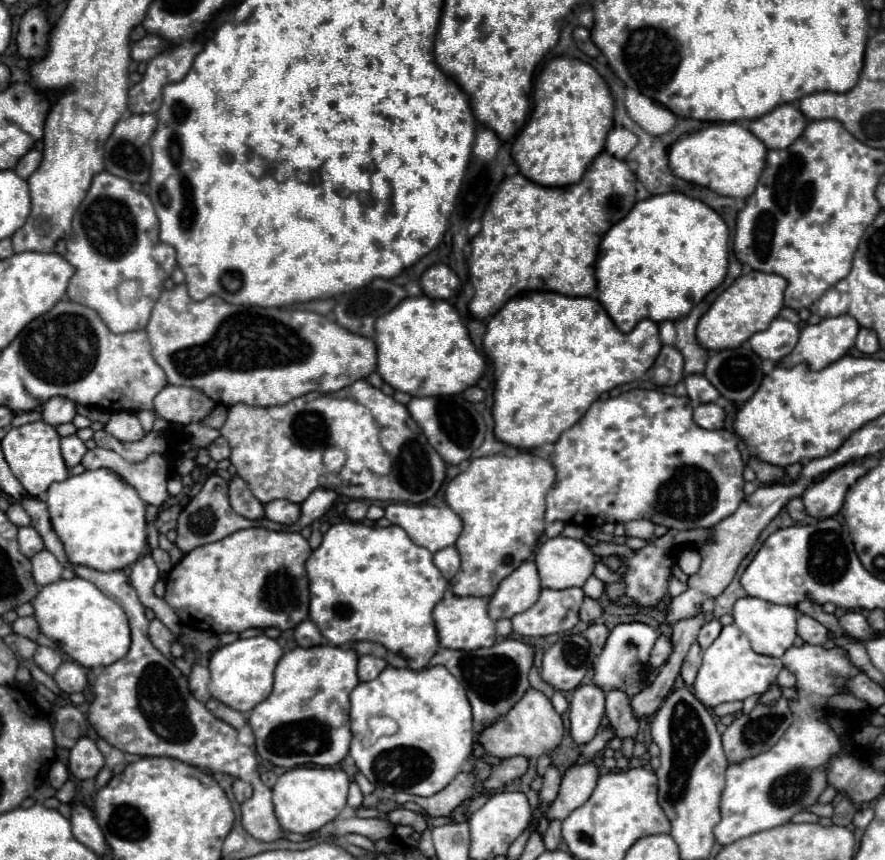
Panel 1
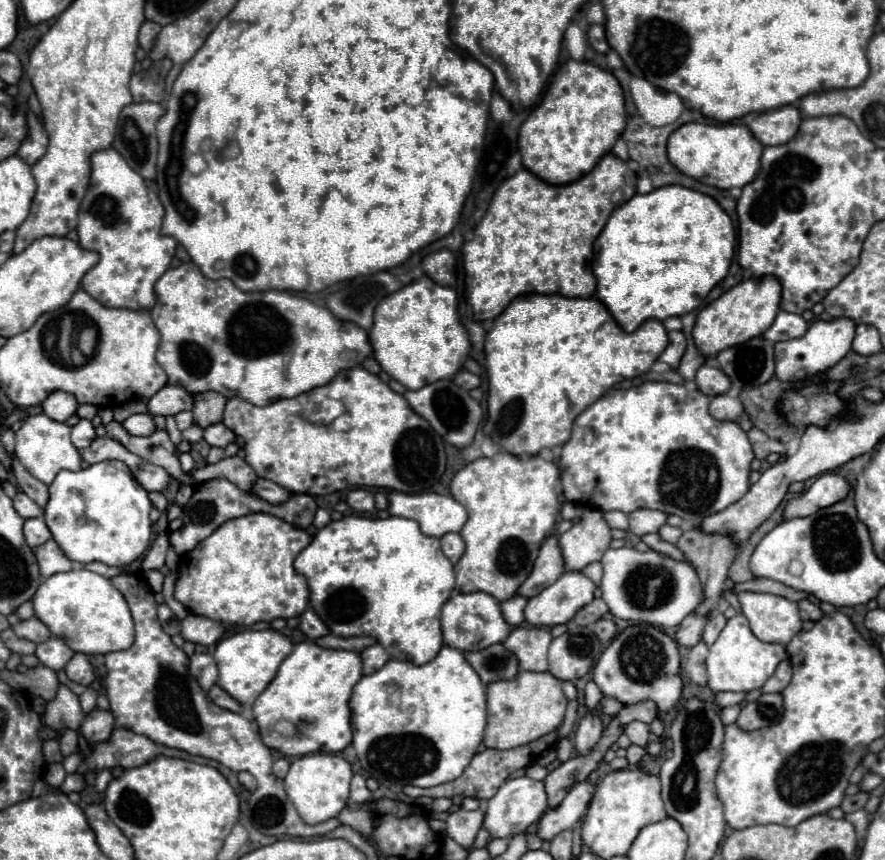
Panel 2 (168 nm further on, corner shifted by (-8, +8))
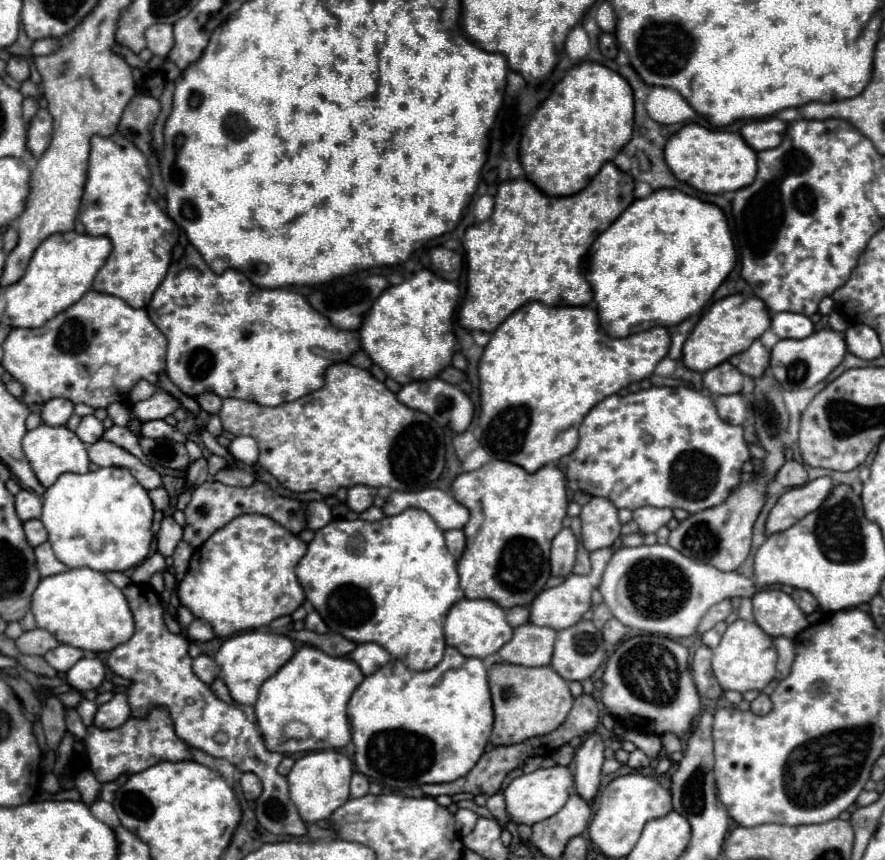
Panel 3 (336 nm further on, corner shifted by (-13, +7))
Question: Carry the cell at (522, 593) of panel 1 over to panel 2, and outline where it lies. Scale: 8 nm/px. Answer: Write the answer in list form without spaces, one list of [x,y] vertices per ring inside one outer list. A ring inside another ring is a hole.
[[[551,535],[543,543],[539,557],[533,565],[533,571],[521,583],[521,587],[517,589],[517,595],[531,599],[531,597],[539,595],[545,587],[555,583],[555,579],[559,579],[559,575],[563,575],[563,557],[561,557],[561,551],[557,547],[557,537]]]

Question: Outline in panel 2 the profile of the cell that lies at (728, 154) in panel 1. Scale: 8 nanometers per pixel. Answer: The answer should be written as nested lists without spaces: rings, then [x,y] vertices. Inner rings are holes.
[[[685,123],[671,133],[667,153],[671,163],[675,163],[681,173],[719,189],[731,189],[745,187],[761,171],[763,145],[751,135],[745,125]]]

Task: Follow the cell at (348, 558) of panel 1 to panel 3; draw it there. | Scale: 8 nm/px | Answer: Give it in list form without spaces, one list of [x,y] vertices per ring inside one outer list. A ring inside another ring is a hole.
[[[406,508],[396,516],[384,516],[378,522],[342,520],[336,518],[320,528],[308,544],[308,552],[296,564],[296,576],[332,632],[342,634],[356,644],[376,642],[394,658],[402,660],[410,670],[434,668],[444,654],[444,616],[456,600],[464,598],[458,584],[456,558],[444,544],[444,532],[436,526],[432,516],[420,508]]]

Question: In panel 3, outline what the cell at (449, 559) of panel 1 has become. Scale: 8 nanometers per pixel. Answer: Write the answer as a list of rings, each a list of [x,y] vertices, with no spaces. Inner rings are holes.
[[[446,530],[444,532],[444,538],[446,538],[446,546],[452,552],[452,556],[454,558],[460,558],[462,552],[464,552],[464,544],[466,544],[464,532],[462,530]]]

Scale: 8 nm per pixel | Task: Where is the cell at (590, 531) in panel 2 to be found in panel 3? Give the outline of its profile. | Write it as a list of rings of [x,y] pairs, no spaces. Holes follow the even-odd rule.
[[[592,496],[588,504],[582,506],[582,542],[588,552],[608,548],[614,540],[620,538],[620,520],[618,508],[608,498]]]

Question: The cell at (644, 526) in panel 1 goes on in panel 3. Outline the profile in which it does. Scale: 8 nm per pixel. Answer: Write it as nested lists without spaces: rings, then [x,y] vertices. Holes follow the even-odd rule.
[[[642,506],[642,508],[634,510],[634,522],[640,526],[642,534],[658,532],[658,528],[664,526],[664,524],[668,524],[670,518],[672,518],[672,510],[670,508]]]

